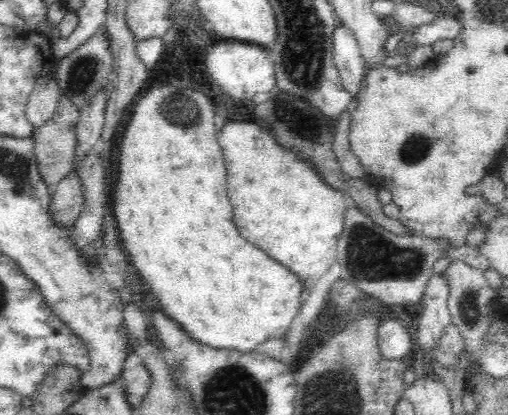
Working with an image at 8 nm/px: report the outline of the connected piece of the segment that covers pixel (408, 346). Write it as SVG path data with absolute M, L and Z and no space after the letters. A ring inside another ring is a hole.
M383 316L379 326L379 344L384 357L399 359L402 357L413 357L412 334L402 325L398 318Z

